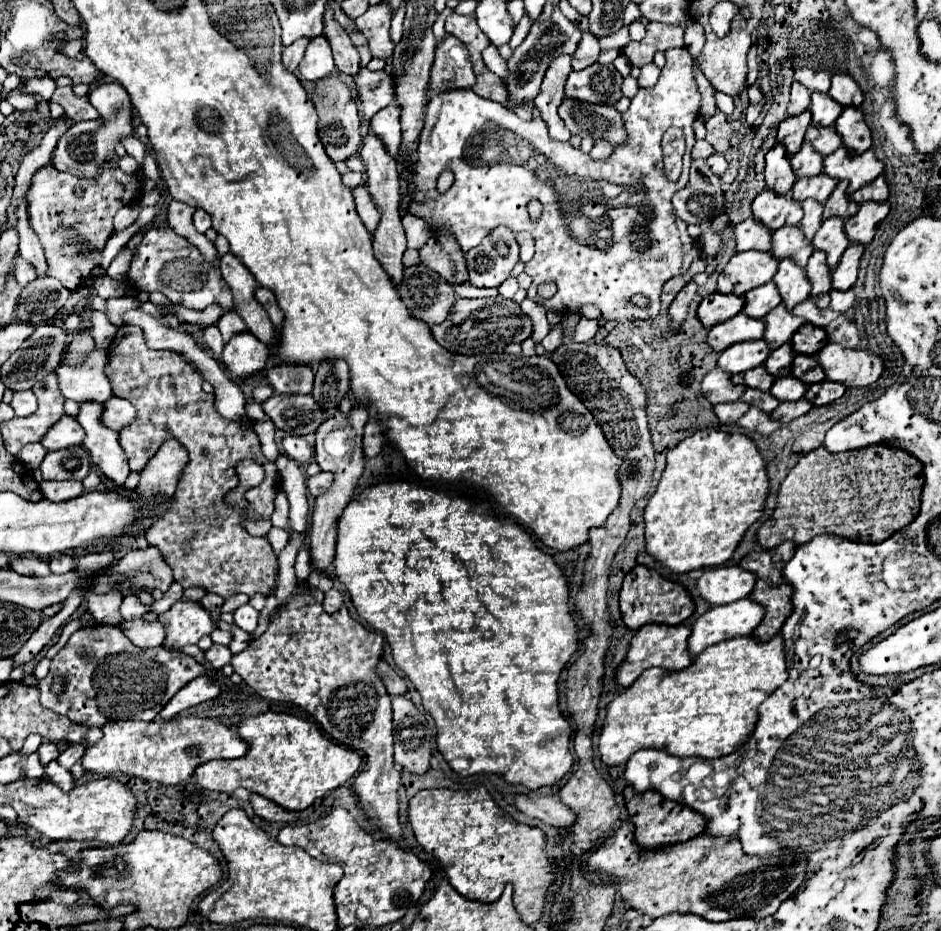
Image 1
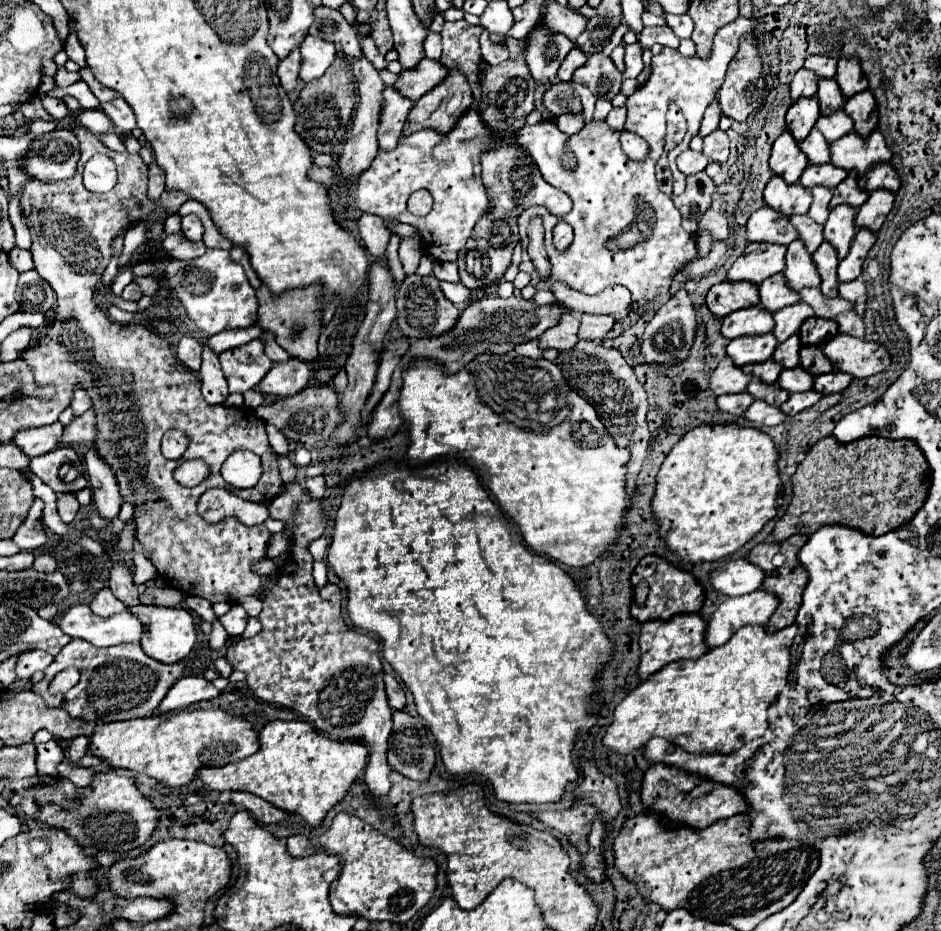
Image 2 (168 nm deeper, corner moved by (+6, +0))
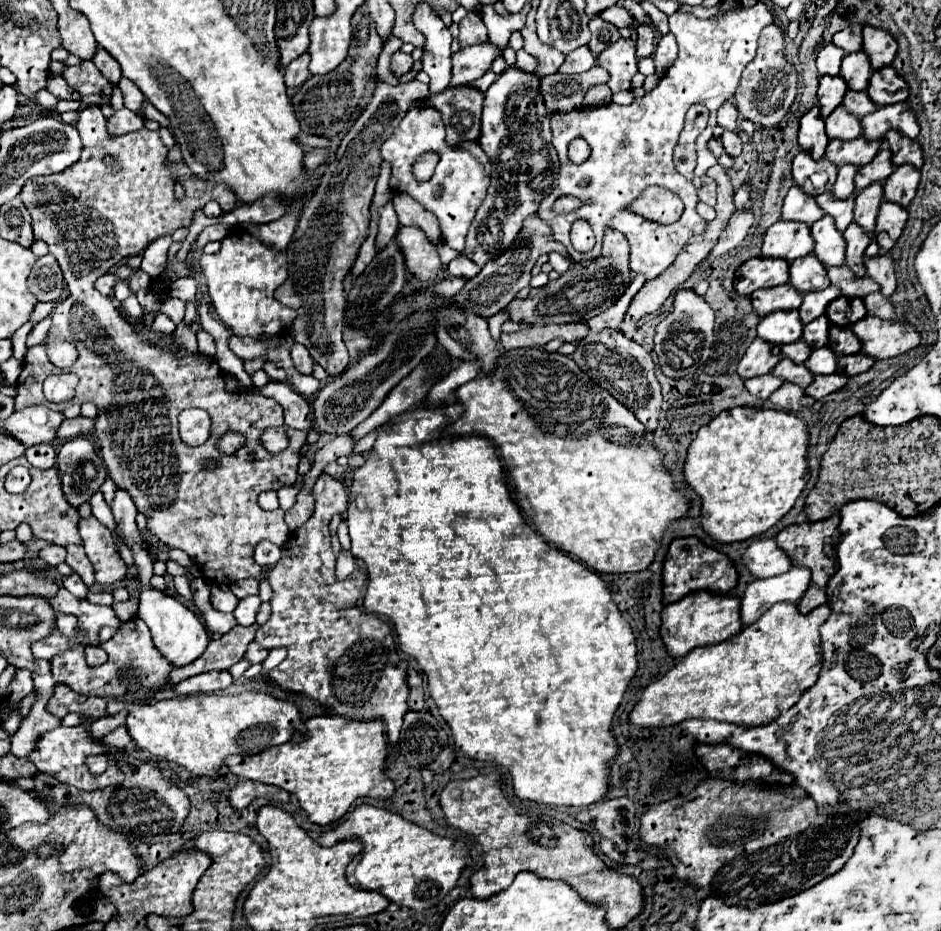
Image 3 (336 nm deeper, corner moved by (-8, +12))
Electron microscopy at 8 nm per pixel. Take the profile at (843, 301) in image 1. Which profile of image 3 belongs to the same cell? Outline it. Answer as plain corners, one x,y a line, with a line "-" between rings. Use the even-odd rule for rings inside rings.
878,255
878,257
868,257
864,261
866,269
868,269
868,275
880,283
880,293
884,297
890,297
894,291
896,291
896,273
894,273
894,263
892,263
892,257
890,255

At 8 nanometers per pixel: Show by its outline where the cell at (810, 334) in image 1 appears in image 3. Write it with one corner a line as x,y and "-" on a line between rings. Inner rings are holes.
838,297
836,301
832,301
826,309
830,323
838,325
838,327
848,327
850,325
850,321
848,321
850,307
852,307
852,301
848,301
848,297

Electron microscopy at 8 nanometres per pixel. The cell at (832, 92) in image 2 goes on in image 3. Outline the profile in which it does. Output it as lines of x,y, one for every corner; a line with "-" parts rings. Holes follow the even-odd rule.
860,49
860,51
848,53
848,55
844,57
840,75
846,79
846,83
848,83
850,89
862,91
862,89
868,87
868,81
870,81
872,71
874,71
874,69
870,67
868,55
864,53
864,49

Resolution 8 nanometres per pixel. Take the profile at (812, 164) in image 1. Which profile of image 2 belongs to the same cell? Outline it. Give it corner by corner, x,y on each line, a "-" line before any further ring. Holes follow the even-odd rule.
812,129
810,135
800,143
800,149
808,157
810,165
824,165
830,161
828,143
826,143
826,139
822,139
820,131
816,131
816,129

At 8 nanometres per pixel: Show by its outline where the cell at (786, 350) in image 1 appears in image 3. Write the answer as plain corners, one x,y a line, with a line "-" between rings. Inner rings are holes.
822,315
822,317
814,319
812,323
808,323
804,327
802,339
806,339
806,343
810,343
812,347
826,347
826,343
828,343
828,329
830,329
828,317

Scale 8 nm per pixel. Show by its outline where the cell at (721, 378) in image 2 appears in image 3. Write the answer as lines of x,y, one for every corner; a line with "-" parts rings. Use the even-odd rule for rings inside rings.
756,337
754,343
748,347
746,355
742,357
742,361
738,363
738,375
742,375
742,379
766,375
772,371
772,367
776,367
780,359
782,355
774,355
770,343

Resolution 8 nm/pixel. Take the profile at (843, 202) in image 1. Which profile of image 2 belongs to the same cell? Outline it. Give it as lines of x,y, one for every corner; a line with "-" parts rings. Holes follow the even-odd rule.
848,175
838,187
832,189
832,201
830,201
830,207
834,209
836,205
850,205
854,209
858,209
864,201
868,199
868,193
862,191
858,187
858,179
856,175

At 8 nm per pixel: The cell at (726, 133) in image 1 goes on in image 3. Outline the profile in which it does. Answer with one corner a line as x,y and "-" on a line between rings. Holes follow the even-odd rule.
724,131
722,137
720,137
722,145
724,145
724,151
730,155
730,157
738,157
742,153
742,141
738,137
736,131

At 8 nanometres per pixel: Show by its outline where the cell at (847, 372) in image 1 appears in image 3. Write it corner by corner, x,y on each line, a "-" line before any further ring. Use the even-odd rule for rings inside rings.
866,315
854,323
852,331
862,341
862,351
874,359
896,357
920,345
920,333
914,325
884,321
874,315

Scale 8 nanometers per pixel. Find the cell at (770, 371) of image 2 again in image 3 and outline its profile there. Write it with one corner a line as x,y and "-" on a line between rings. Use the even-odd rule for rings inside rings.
804,339
794,341
794,343
788,343
788,345
782,347
782,355
794,359
796,363
804,363
810,357
810,353
812,353
812,347

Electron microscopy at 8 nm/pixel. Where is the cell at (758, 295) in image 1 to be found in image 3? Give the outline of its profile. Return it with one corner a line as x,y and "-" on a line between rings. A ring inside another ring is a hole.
814,253
804,255
802,259
794,259
794,263
790,263
790,283
800,293
820,291
830,287
826,267
820,263
820,259

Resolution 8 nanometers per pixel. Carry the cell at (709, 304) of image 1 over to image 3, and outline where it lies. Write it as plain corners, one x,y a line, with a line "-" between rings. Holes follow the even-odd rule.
754,257
748,259
738,271
736,271
736,291
740,295
752,295
758,289
764,287
776,287
788,281
788,265
784,259
766,259
766,257

